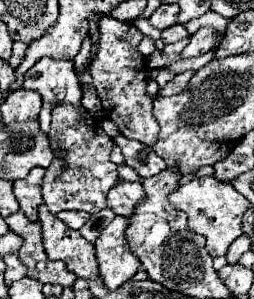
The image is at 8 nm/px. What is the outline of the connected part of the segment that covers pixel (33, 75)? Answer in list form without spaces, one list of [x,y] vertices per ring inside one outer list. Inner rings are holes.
[[[41,58],[25,74],[25,88],[35,90],[43,98],[43,108],[39,112],[41,130],[49,132],[51,108],[55,104],[81,104],[81,84],[73,70],[73,60]]]

